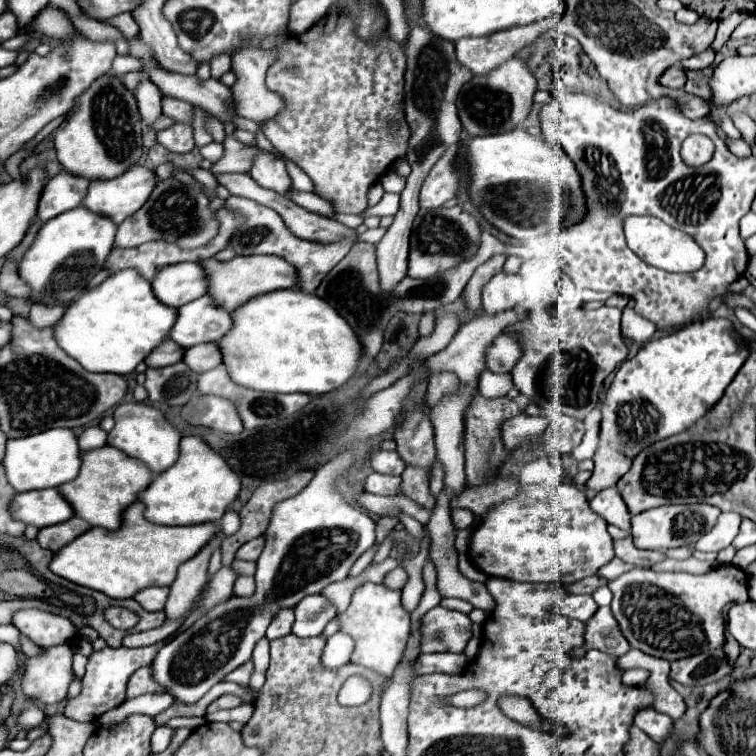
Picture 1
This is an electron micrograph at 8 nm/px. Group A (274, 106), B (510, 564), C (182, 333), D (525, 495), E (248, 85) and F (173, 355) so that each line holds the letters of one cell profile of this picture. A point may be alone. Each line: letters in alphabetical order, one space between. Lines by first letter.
A E
B D
C
F

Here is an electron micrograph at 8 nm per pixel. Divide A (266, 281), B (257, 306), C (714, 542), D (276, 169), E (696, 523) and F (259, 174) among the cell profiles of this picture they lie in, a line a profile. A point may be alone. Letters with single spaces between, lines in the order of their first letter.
A
B
C
D F
E

